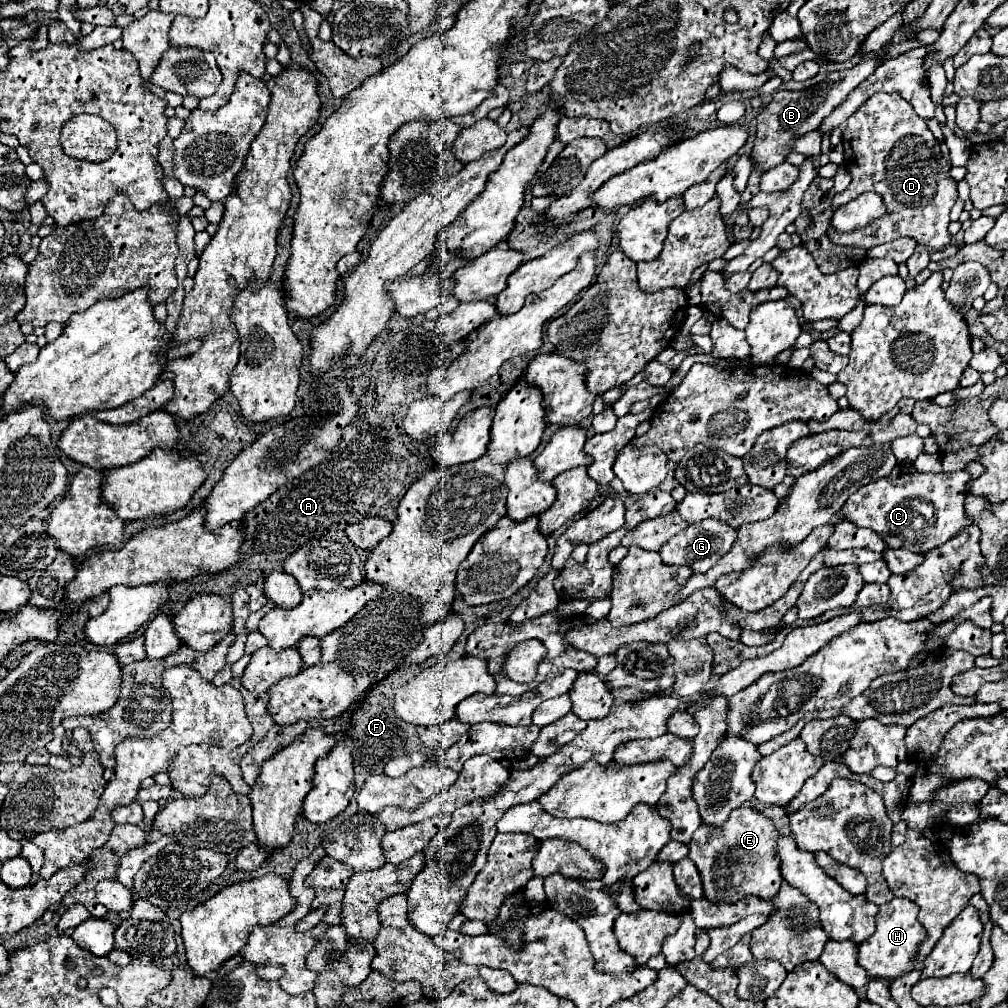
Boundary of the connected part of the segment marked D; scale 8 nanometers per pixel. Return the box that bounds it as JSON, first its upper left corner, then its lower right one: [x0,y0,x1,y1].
[827,93,957,251]

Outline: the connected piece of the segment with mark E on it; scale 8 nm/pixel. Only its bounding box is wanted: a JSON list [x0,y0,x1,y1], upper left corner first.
[689,803,783,903]

